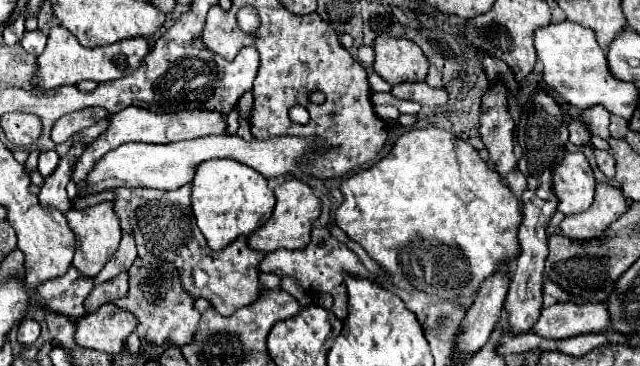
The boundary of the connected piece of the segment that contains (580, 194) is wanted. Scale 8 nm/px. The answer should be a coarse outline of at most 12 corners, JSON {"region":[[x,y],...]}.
{"region":[[582,152],[552,170],[558,212],[584,212],[594,200],[594,172]]}

